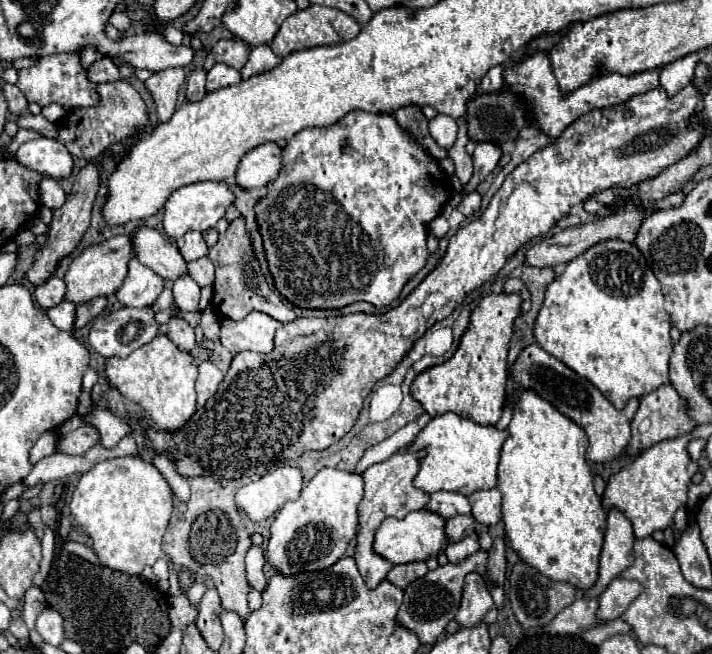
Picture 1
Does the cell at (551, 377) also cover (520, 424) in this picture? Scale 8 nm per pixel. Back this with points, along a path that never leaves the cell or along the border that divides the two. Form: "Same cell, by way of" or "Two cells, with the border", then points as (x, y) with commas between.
Two cells, with the border (506, 429), (513, 418), (514, 406), (518, 401), (520, 392), (528, 390), (537, 393), (539, 397), (551, 403), (557, 411), (560, 411), (571, 420)

